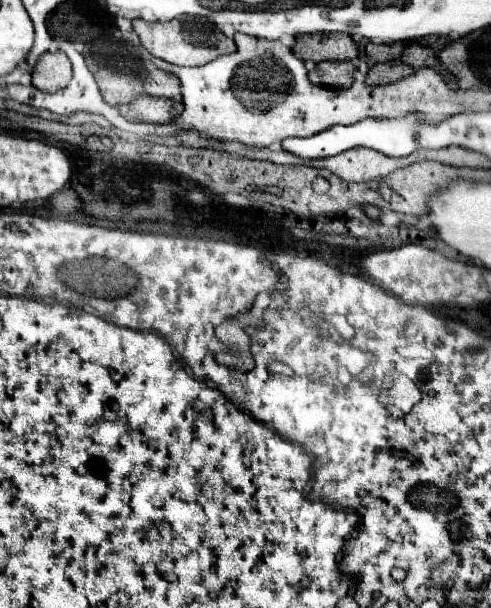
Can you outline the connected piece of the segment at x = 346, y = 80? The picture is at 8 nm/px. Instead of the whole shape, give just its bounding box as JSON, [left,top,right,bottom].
[309,61,355,89]

